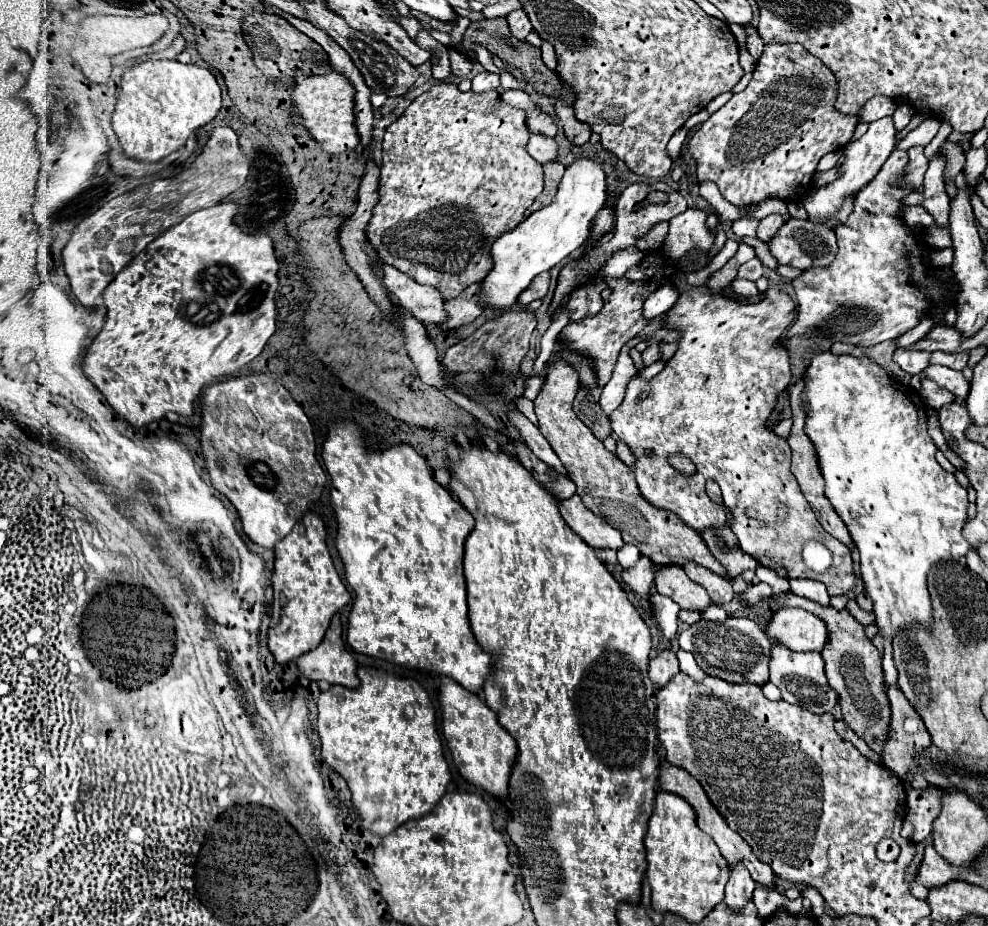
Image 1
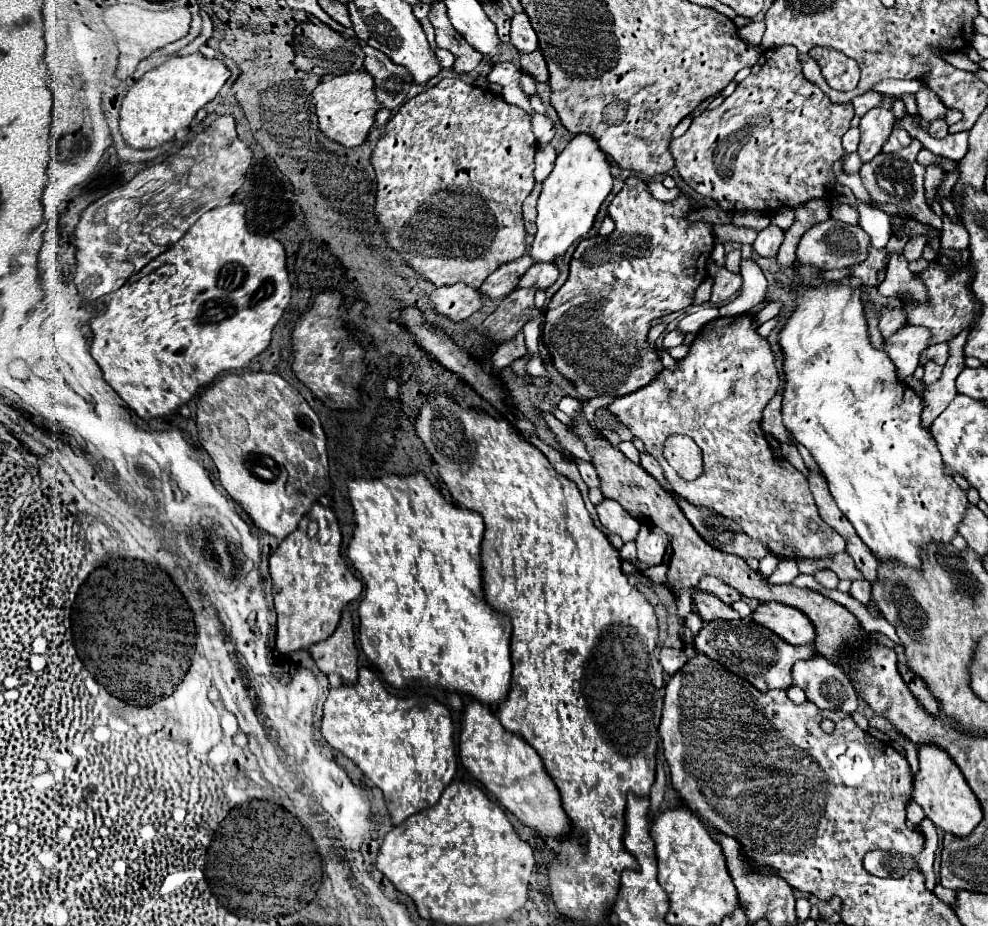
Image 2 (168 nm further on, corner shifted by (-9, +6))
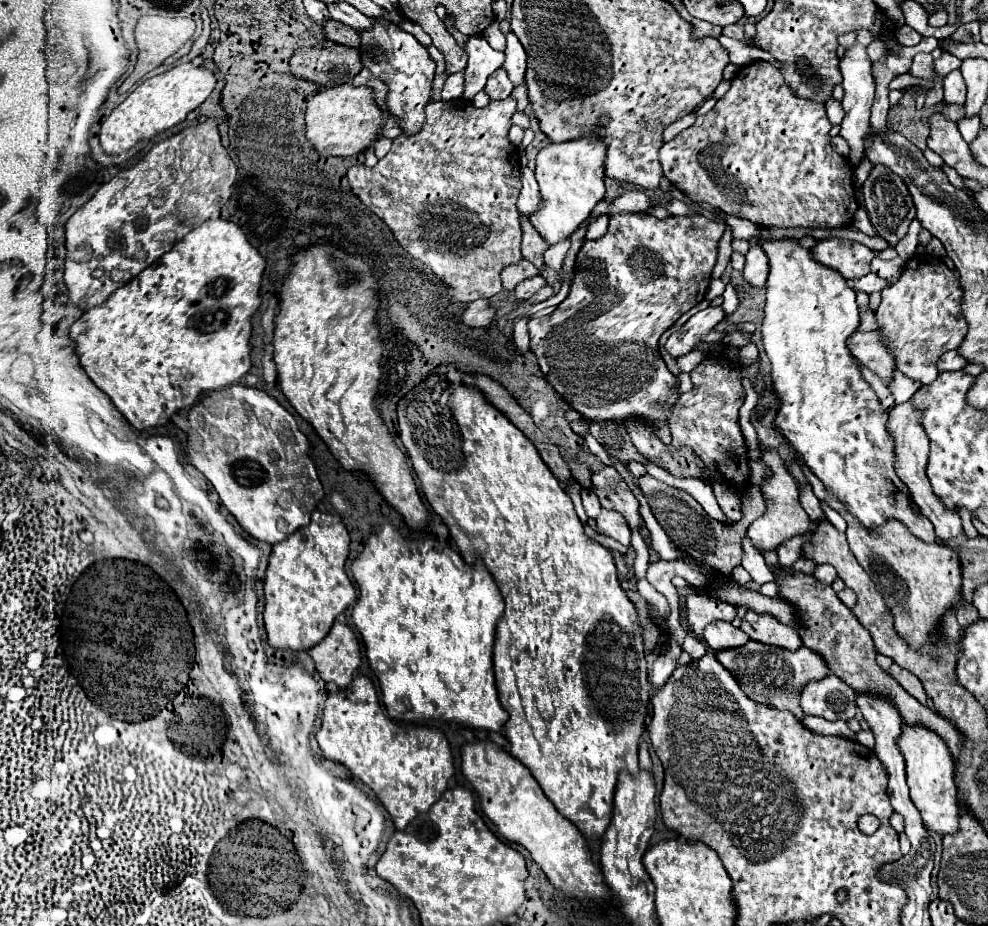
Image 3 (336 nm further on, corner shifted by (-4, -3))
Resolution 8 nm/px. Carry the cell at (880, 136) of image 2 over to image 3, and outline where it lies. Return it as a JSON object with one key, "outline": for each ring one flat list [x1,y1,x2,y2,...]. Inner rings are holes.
{"outline":[[855,30,857,40,851,48,847,48,839,60,839,72,841,72,841,88,843,88,843,122,841,122,841,136,847,140,847,144,851,146,851,162,857,162,863,158,863,136,869,132,869,108,873,102,873,92,875,92,875,84,873,84,873,76,871,76,871,60,865,52,867,44,871,44,875,40,875,36,867,30]]}

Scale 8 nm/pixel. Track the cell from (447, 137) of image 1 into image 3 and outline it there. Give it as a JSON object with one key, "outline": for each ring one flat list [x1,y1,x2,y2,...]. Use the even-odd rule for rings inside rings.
{"outline":[[509,96,507,100,499,100,499,102,489,102,485,108,475,108,469,100,459,98,453,102,429,102,425,108,425,124,421,128,419,134,413,136,399,136,393,140,391,150,373,166,373,168,365,168,363,164,351,166,347,172,349,178,349,186,351,192,355,192,355,196,375,214,379,216,393,232,395,240,417,260,421,260,423,264,427,264,441,280,447,282,447,286,451,288,451,296,455,302,473,302,479,298,491,298,495,294,499,294,503,290,501,284,501,270,513,262,521,260,521,218,517,212,517,198,519,198,519,190,521,190,521,166,519,166,519,150,507,140,507,132,511,128,511,116,515,112,515,100],[465,240,475,240,475,248,469,250,465,248]]}

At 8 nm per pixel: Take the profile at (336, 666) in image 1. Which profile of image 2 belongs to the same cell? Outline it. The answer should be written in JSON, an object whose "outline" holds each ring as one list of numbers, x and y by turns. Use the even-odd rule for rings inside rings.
{"outline":[[348,611,342,613,342,619,336,631,326,639,310,647,310,655,316,661,322,673,336,673,344,683,356,683,358,679,358,649,354,641,352,617]]}

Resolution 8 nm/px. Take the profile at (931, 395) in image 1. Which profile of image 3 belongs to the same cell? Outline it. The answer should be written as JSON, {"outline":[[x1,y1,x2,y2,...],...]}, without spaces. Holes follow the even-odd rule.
{"outline":[[915,254,905,262,897,284,881,292,881,304,875,312,879,332,887,348,895,356,895,370,905,376,929,384,935,380,937,360,943,352,957,348,967,336,967,322,961,314,961,284,959,272,943,264,931,254]]}

